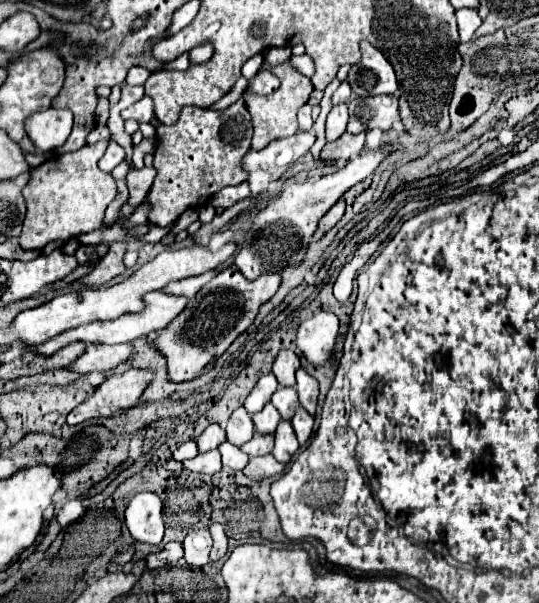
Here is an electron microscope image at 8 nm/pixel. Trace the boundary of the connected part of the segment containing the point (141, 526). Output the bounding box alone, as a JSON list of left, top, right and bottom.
[126,492,164,546]

